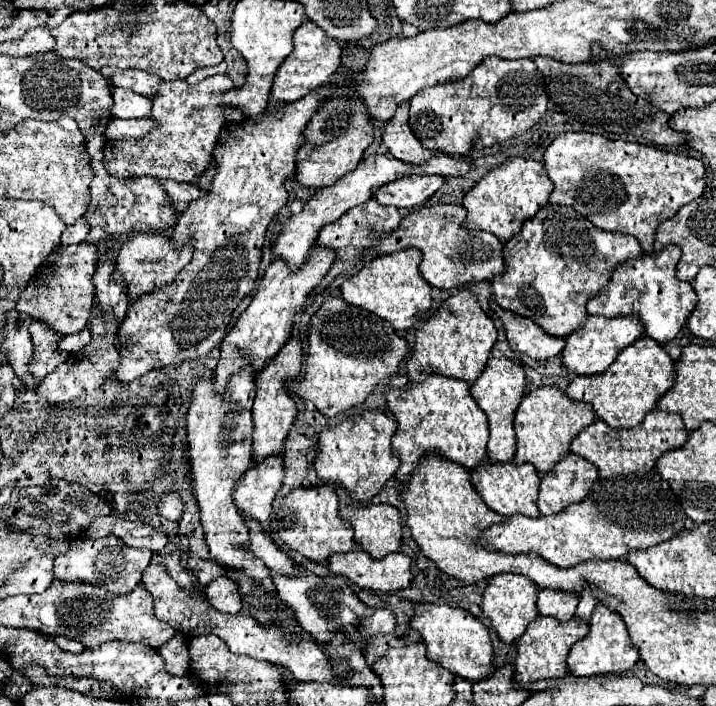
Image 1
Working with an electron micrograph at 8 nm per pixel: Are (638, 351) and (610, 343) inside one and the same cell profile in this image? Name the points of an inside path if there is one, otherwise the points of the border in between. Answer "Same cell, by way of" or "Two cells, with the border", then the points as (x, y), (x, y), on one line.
Two cells, with the border (571, 377), (603, 373), (624, 349), (627, 349), (636, 339), (645, 336)

